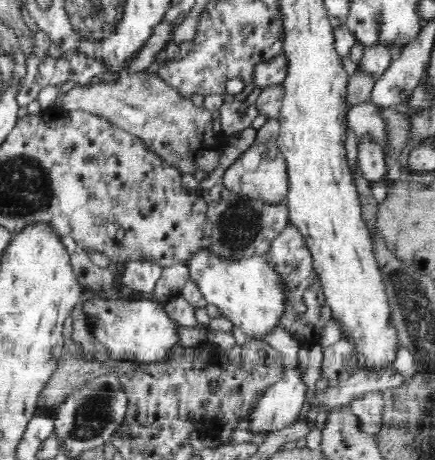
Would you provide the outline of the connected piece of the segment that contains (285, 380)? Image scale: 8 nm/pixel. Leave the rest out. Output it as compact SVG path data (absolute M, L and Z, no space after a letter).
M303 369L284 370L281 380L273 384L257 400L257 409L249 420L251 434L272 433L290 427L299 419L301 408L307 401L309 386L303 379Z

